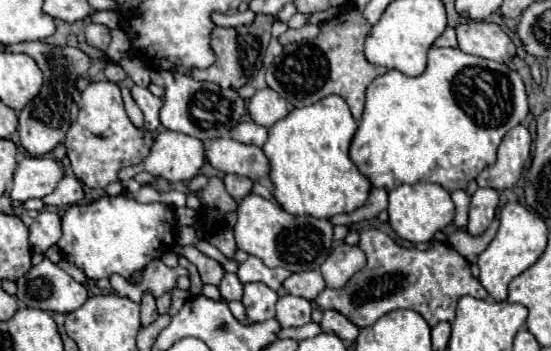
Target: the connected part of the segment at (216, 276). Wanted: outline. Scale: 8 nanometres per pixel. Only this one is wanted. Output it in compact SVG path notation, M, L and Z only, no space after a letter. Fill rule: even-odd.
M188 245L188 247L180 247L180 255L184 255L190 263L196 265L198 273L200 273L200 279L202 283L210 283L210 285L218 285L222 281L222 275L224 275L224 269L218 261L202 255L196 247Z

